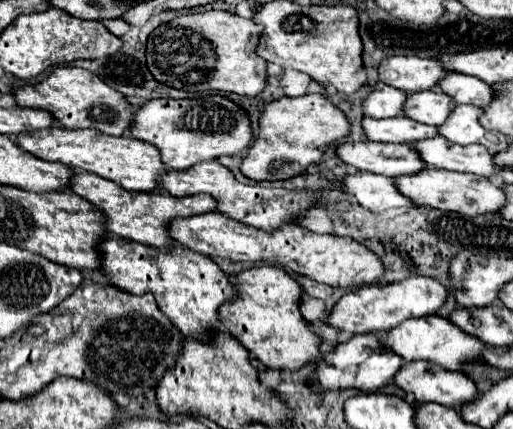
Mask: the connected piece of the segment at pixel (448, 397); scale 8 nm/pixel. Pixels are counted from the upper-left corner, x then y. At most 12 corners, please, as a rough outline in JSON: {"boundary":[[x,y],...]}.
{"boundary":[[408,362],[396,386],[418,402],[456,408],[478,398],[462,372]]}

